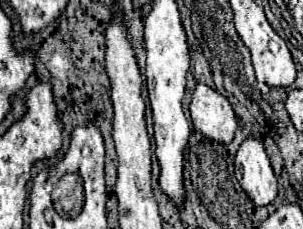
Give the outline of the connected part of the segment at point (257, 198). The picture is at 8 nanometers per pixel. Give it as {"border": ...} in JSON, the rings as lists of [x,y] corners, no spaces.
{"border":[[[245,139],[235,155],[235,175],[255,205],[269,205],[277,197],[277,179],[265,147],[257,139]]]}

